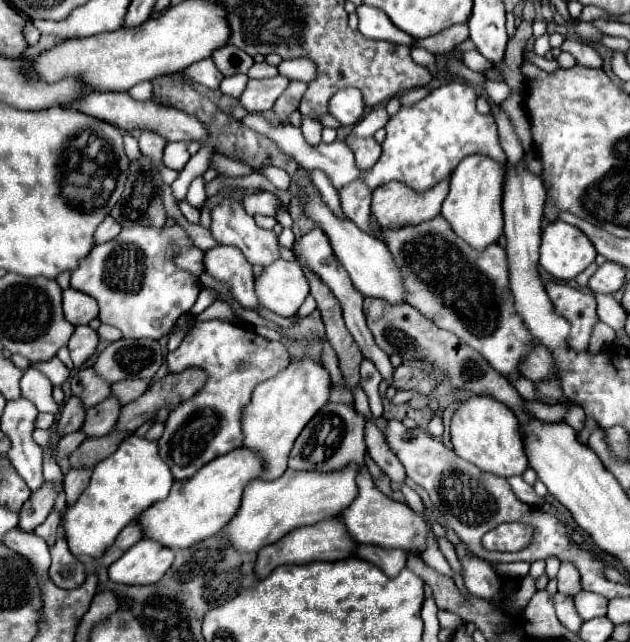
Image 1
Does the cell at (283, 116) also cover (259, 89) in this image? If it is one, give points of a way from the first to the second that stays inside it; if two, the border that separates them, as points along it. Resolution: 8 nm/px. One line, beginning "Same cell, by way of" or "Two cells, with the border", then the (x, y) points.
Two cells, with the border (272, 109), (273, 105), (276, 103), (276, 100), (282, 95), (282, 92), (286, 90), (288, 84), (291, 81)

